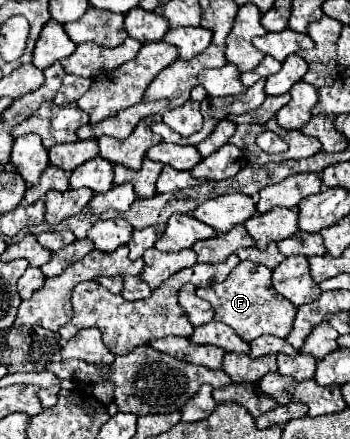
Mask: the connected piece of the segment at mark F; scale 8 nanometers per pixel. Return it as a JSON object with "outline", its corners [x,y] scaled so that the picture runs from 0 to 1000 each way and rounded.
{"outline":[[[686,597],[640,642],[606,647],[594,656],[566,656],[560,670],[606,692],[617,711],[611,729],[651,738],[697,779],[720,779],[754,761],[817,770],[834,752],[846,697],[789,665],[789,656],[777,651],[777,615],[760,606]]]}

